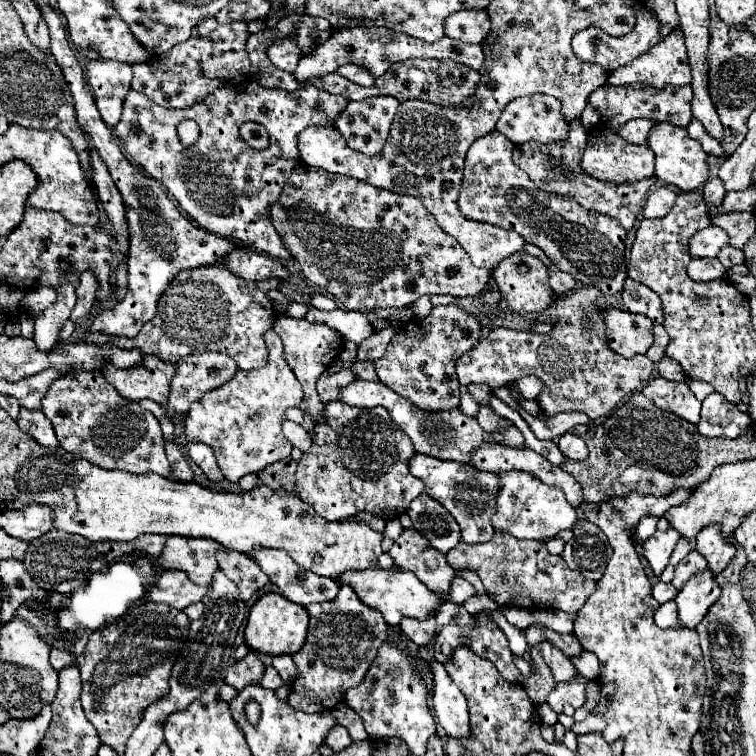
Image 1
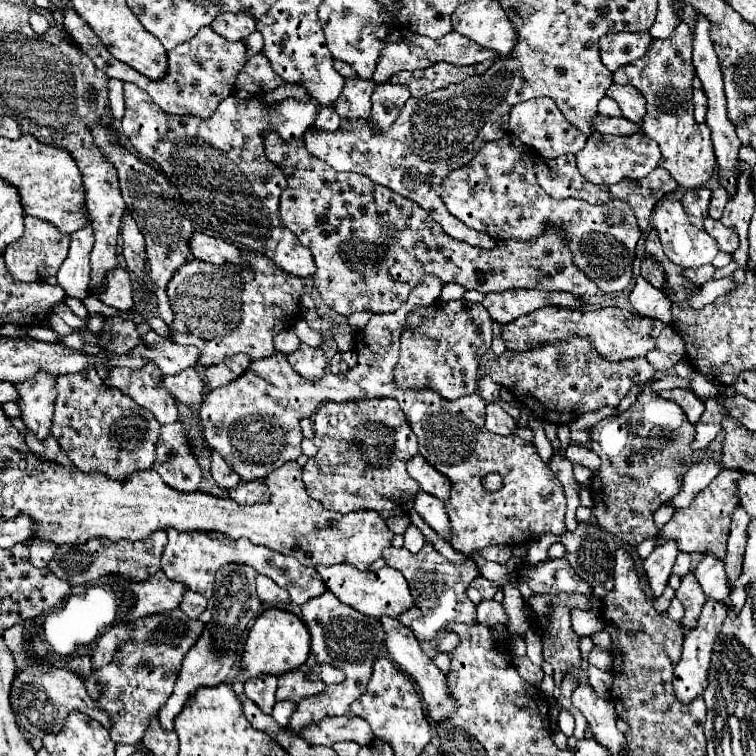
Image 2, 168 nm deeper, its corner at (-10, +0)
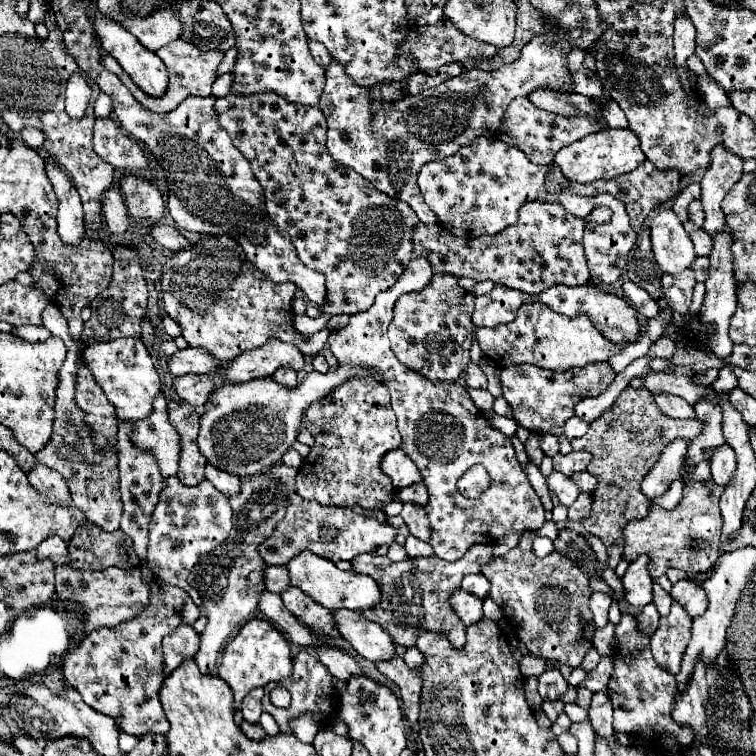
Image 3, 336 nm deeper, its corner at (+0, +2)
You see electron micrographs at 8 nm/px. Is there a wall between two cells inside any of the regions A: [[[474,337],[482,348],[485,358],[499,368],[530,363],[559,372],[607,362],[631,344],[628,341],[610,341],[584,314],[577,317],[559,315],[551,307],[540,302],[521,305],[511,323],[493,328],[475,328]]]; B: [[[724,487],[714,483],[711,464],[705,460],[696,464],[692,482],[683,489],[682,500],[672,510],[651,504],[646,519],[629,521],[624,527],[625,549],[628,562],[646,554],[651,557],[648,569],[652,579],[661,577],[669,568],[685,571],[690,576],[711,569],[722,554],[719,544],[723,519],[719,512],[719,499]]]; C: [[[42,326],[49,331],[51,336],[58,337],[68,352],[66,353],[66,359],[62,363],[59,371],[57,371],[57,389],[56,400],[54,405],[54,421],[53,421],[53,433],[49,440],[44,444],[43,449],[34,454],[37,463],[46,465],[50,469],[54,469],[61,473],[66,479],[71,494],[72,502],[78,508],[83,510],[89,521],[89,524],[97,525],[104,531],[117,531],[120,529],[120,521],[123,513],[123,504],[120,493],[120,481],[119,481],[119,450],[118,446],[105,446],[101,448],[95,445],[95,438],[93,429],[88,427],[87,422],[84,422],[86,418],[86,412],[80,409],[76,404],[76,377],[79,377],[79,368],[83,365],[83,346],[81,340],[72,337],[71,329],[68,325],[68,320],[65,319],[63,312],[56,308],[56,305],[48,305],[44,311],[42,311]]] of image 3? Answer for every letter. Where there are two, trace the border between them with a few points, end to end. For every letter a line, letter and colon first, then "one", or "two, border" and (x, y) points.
A: one
B: one
C: one

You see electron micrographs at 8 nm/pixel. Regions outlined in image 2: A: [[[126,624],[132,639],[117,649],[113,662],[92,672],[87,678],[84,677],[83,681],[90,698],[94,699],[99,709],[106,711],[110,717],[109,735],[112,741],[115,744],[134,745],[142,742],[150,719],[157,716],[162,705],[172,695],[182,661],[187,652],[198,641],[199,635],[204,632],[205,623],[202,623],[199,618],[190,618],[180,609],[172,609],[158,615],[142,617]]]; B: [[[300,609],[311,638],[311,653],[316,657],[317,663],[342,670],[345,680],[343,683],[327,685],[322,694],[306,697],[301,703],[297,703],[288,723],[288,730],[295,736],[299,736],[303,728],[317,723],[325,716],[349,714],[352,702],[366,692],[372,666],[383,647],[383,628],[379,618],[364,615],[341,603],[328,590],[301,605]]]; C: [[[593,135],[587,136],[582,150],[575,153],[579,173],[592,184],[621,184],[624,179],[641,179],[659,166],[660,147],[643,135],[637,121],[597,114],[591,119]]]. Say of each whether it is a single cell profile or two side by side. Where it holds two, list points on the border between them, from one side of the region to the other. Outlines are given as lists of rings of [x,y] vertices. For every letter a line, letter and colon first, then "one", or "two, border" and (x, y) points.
A: one
B: one
C: two, border (593, 132), (621, 135), (635, 131), (640, 132)

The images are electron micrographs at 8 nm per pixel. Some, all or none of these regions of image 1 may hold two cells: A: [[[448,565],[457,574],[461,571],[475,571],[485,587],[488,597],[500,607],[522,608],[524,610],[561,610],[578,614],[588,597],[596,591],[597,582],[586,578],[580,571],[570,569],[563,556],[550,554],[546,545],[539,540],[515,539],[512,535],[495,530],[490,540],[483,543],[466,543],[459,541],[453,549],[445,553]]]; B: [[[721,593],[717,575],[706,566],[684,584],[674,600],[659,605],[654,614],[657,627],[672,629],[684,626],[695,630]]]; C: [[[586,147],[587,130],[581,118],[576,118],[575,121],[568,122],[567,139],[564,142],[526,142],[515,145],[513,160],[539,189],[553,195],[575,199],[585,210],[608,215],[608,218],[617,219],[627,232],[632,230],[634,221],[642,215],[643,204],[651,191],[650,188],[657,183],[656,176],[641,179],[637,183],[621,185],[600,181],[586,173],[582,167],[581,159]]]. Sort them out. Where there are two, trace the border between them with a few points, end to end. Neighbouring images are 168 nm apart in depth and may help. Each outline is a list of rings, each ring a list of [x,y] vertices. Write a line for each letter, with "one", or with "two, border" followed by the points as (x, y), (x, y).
A: one
B: two, border (674, 600), (676, 618), (681, 625)
C: one

